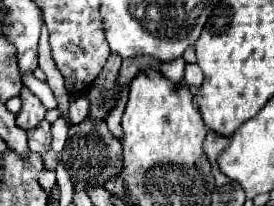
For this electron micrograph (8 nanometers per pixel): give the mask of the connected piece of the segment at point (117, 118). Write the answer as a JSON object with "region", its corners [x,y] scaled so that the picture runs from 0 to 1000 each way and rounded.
{"region":[[[449,413],[442,422],[442,451],[434,451],[434,481],[427,481],[427,510],[412,519],[412,539],[391,558],[391,578],[383,578],[383,597],[391,597],[391,617],[398,617],[398,636],[412,646],[412,655],[427,655],[427,675],[442,675],[442,558],[449,558],[449,529],[456,529],[456,510],[464,510],[464,451],[471,442],[471,413]]]}

